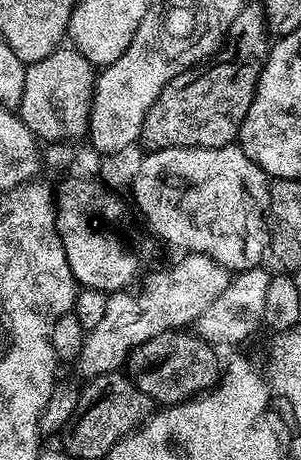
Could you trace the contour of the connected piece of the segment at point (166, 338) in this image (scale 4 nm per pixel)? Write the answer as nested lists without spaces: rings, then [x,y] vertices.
[[[177,330],[166,332],[164,335],[152,337],[144,345],[140,345],[136,351],[131,351],[128,360],[128,367],[133,372],[132,378],[135,385],[150,398],[151,401],[157,401],[162,405],[173,405],[174,395],[166,395],[166,391],[170,391],[170,383],[174,383],[174,379],[178,379],[178,375],[190,375],[190,371],[194,371],[194,379],[202,379],[202,383],[206,383],[206,379],[213,379],[218,382],[220,378],[220,359],[218,363],[218,355],[215,348],[210,346],[205,338],[197,339],[194,335],[180,335]]]

